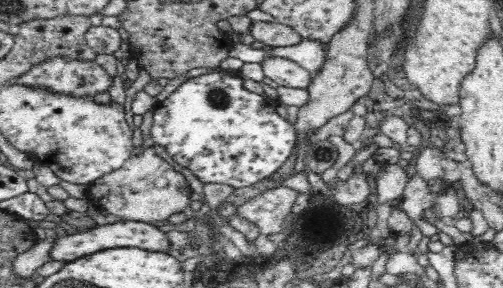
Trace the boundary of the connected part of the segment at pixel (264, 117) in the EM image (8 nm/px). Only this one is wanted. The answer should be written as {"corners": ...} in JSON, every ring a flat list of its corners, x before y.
{"corners":[[223,71,211,72,197,77,192,77,183,82,176,88,165,100,154,108,154,122,150,130,151,138,155,144,160,144,166,148,169,156,183,166,188,168,191,172,201,180,203,184,209,184,209,182,215,182,219,184,229,184,233,188,247,188,255,185,256,182,263,180,263,178,269,178,277,173,281,167,286,165,288,158,293,154,293,148,296,146,297,129,295,125,289,123,286,119,283,119,277,113,277,105,279,101,271,100,269,97,259,95,255,92,251,92,243,87,243,81,241,77,231,76]]}

